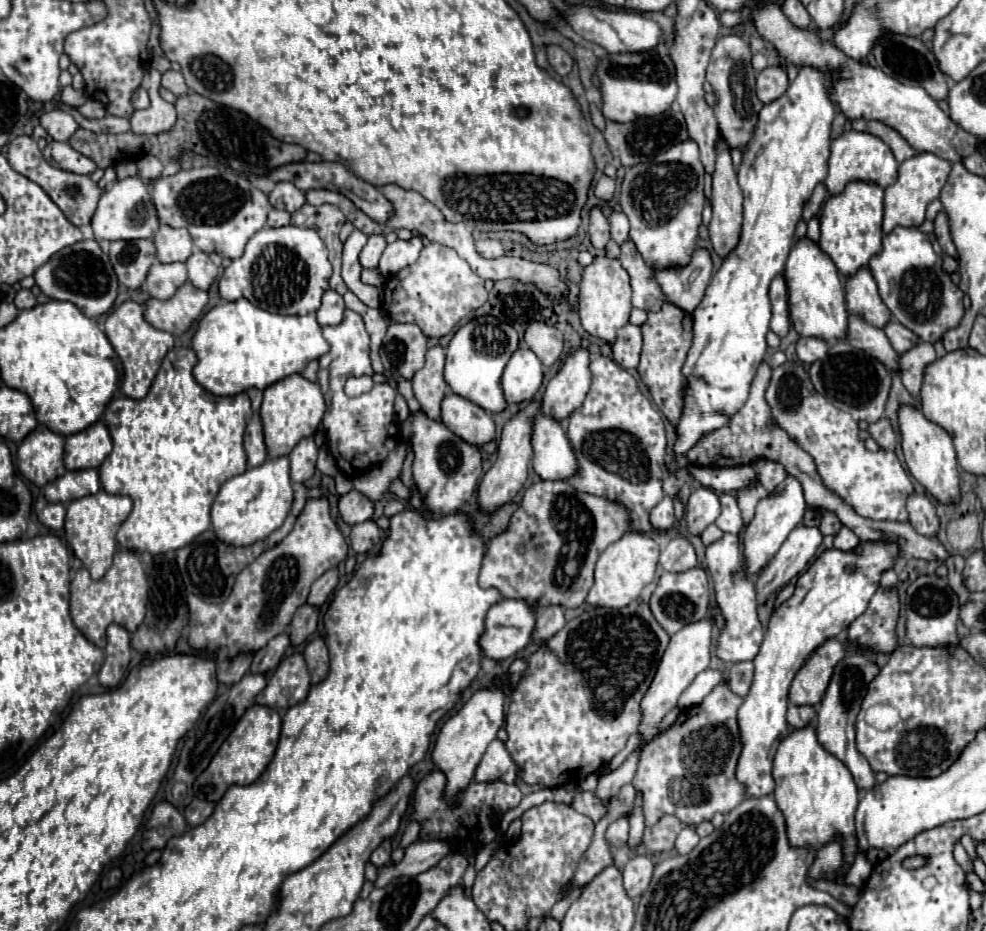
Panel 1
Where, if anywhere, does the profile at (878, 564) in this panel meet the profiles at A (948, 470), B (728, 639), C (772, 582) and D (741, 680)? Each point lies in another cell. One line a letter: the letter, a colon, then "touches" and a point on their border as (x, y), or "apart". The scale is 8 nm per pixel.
A: apart
B: touches (761, 644)
C: touches (805, 570)
D: touches (752, 679)

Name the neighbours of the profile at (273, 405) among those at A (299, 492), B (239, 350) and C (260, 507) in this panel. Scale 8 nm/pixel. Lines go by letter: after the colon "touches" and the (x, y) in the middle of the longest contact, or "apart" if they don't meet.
A: apart
B: touches (281, 378)
C: touches (277, 456)

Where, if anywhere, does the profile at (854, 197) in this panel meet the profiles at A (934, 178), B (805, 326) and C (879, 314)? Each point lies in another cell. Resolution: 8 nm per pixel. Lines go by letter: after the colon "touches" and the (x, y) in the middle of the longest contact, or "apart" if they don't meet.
A: touches (883, 211)
B: touches (830, 258)
C: touches (855, 272)

